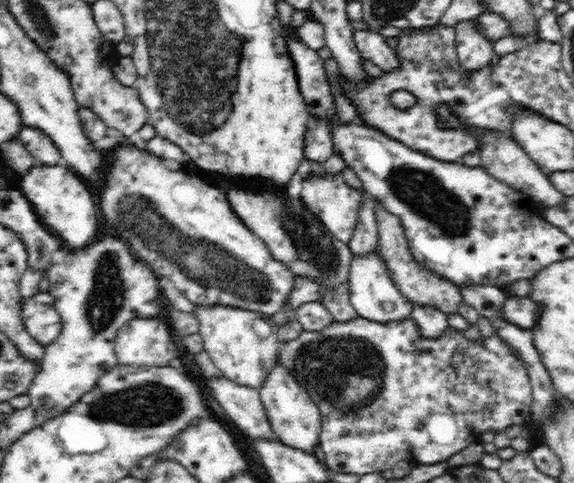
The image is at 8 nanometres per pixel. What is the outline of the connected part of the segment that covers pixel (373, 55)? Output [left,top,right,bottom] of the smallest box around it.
[352,27,399,71]

